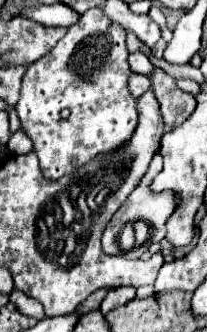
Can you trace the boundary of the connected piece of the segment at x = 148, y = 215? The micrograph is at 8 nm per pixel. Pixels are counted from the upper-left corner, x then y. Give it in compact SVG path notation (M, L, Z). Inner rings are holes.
M140 182L140 186L124 200L124 206L120 206L120 210L112 216L112 222L108 222L102 236L102 250L106 254L140 258L150 248L152 242L160 242L166 236L166 220L170 218L172 210L176 210L176 200L174 200L172 190L154 192L154 190L148 190L148 182ZM128 226L132 226L132 234L134 234L132 246L126 246L122 242L122 232Z

